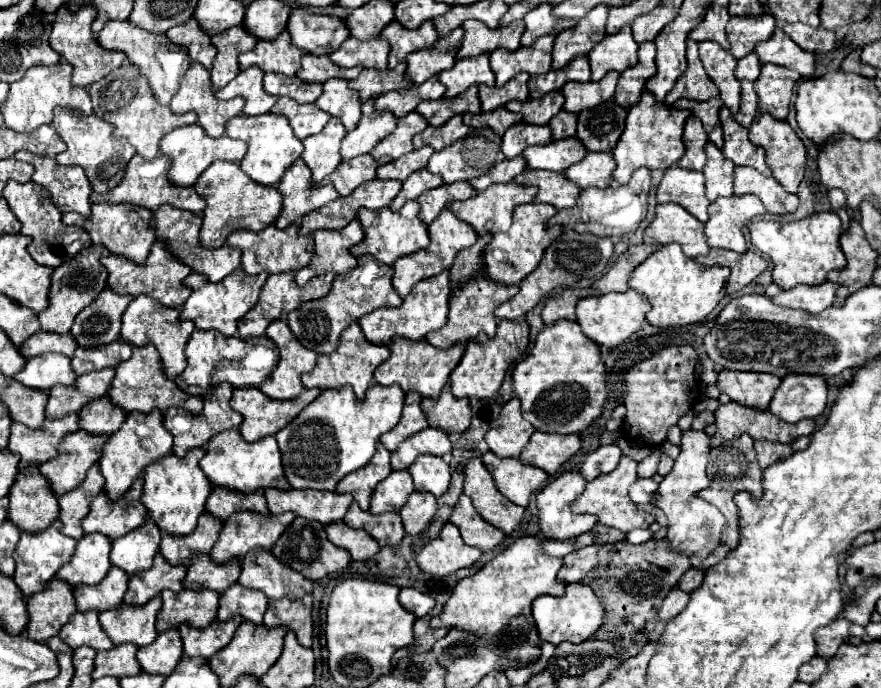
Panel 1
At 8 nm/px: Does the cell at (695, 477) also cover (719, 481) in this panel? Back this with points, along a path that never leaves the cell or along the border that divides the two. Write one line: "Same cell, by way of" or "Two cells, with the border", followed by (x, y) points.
Two cells, with the border (711, 449), (707, 463), (707, 475), (710, 478), (710, 485), (706, 489), (700, 490), (698, 496), (718, 508), (726, 520)

